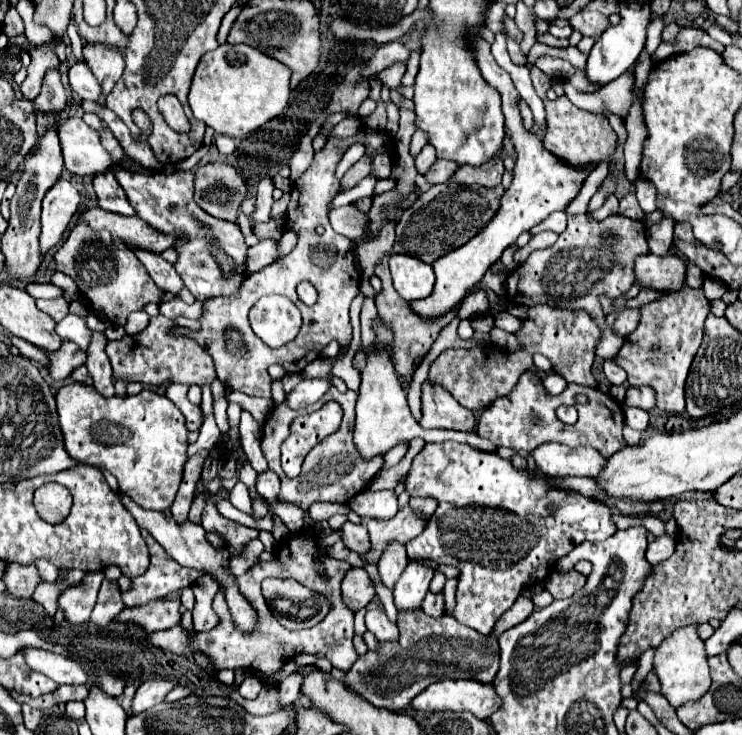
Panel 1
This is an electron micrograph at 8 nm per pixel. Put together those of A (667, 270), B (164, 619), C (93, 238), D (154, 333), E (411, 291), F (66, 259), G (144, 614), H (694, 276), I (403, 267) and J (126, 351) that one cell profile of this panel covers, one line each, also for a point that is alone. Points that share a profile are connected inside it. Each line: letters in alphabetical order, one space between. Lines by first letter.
A
B G
C F
D J
E I
H

